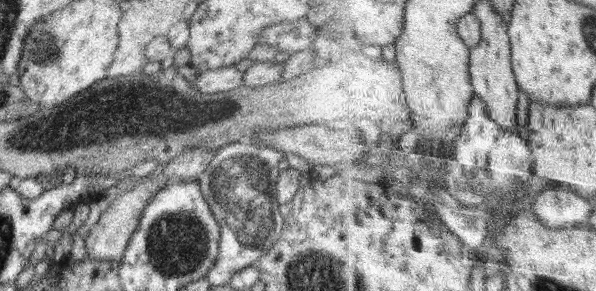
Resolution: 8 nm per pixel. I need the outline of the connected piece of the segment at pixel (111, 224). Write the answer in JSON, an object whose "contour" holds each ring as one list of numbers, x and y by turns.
{"contour":[[164,176,154,179,142,179,138,184,134,184,129,190,122,192,121,195,115,197,109,207,100,215,100,219,88,231,87,236,83,238,82,243,85,244,87,257,90,261,104,261,104,263,120,262,122,255,126,251,128,241,138,227,143,209,150,202,150,198,154,193,168,185,170,180]]}

